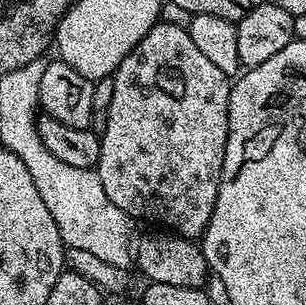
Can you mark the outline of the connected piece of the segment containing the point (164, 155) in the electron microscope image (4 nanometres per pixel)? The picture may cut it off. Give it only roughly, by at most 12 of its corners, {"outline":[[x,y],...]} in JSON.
{"outline":[[185,27],[120,62],[104,194],[201,237],[231,81]]}

